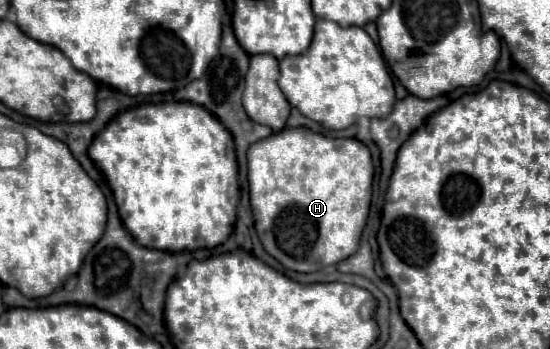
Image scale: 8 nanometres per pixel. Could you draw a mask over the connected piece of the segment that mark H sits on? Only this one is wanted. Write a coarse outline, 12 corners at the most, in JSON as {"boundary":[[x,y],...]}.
{"boundary":[[283,129],[247,151],[263,249],[313,273],[359,247],[373,163]]}

